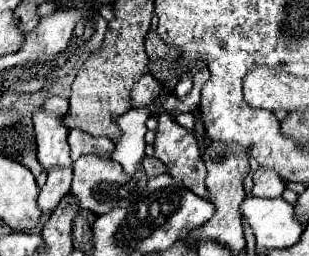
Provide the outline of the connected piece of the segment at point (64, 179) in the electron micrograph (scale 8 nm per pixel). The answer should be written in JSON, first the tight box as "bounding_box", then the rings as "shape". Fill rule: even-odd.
{"bounding_box":[37,167,73,213],"shape":[[[53,167],[47,173],[47,183],[41,187],[37,205],[43,213],[51,213],[71,189],[73,171],[69,167]]]}

